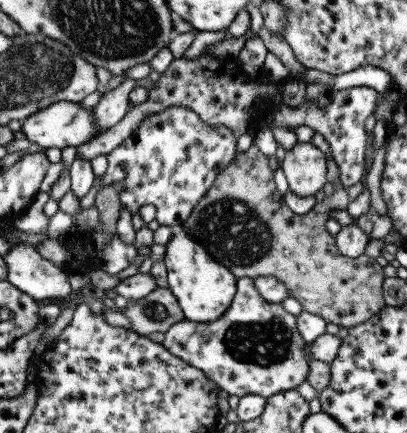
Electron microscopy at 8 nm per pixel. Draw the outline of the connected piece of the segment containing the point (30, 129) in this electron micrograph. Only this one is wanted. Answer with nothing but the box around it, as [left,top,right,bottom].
[22,101,97,148]

